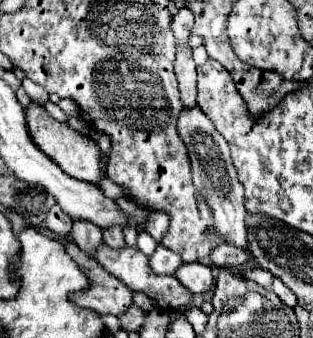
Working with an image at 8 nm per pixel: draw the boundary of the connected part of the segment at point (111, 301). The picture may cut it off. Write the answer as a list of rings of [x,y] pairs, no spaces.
[[[69,242],[67,250],[91,280],[91,288],[81,294],[73,294],[73,300],[83,308],[91,308],[101,314],[113,314],[117,318],[123,316],[133,304],[133,292],[113,278],[97,260],[85,258],[85,254],[77,250],[77,244]]]

